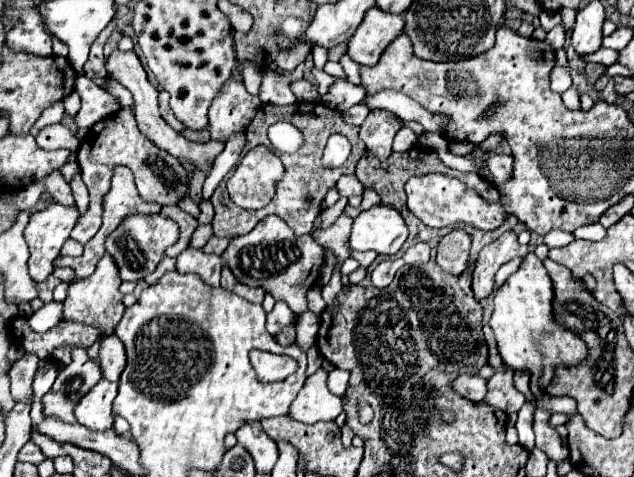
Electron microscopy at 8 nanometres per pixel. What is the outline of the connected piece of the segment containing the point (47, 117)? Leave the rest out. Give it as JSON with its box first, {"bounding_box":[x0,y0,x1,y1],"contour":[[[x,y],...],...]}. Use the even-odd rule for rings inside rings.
{"bounding_box":[30,101,64,135],"contour":[[[62,101],[52,103],[50,107],[46,107],[46,111],[42,111],[42,117],[38,119],[38,123],[34,125],[34,129],[32,129],[30,133],[32,133],[32,135],[38,135],[38,131],[40,131],[42,127],[52,125],[52,123],[60,123],[62,117],[64,117],[64,105],[62,105]]]}

